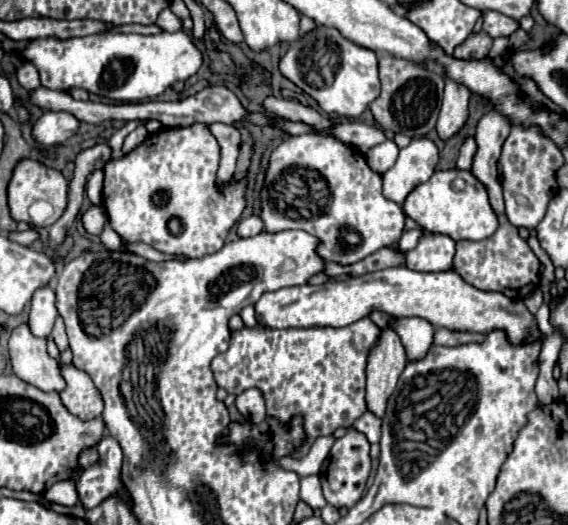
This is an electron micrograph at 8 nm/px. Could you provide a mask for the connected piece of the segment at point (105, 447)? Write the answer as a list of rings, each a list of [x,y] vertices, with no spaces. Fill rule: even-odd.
[[[104,435],[98,443],[100,463],[92,465],[82,473],[76,483],[80,501],[86,509],[96,507],[112,493],[124,493],[124,485],[120,479],[120,465],[122,465],[122,447],[116,437]]]

